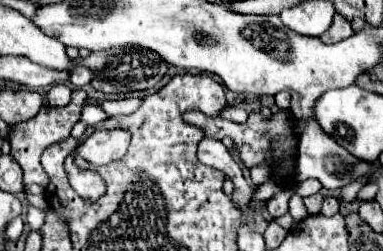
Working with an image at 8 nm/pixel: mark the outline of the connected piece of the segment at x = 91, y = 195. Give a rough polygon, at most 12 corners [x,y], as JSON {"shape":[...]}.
{"shape":[[74,157],[64,168],[70,185],[85,200],[97,200],[105,182],[95,171],[78,168]]}

